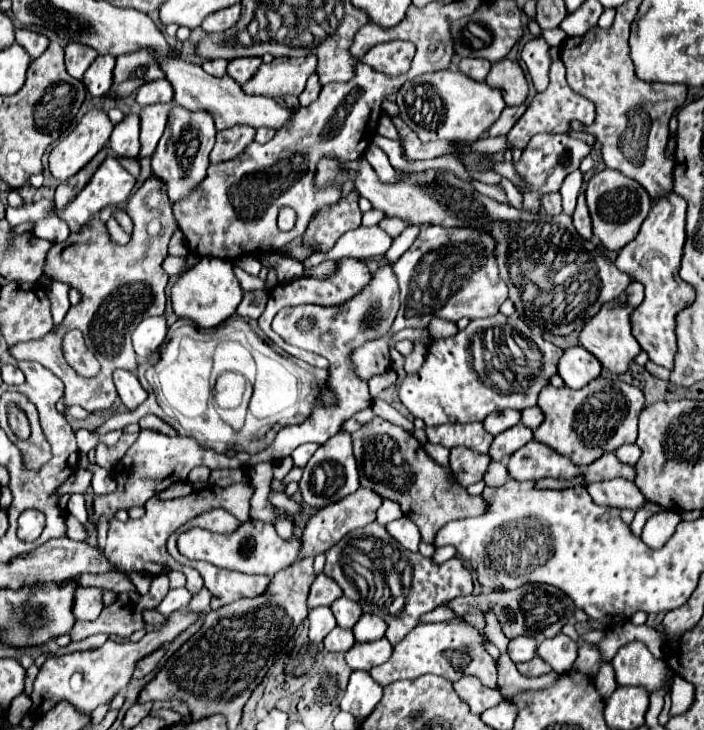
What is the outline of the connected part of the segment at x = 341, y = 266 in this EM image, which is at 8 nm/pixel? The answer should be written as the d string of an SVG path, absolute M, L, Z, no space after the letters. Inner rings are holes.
M344 258L338 262L338 272L328 278L328 280L316 280L316 278L308 278L308 276L302 276L298 280L292 280L292 282L280 282L276 288L270 290L270 298L268 298L268 304L266 304L266 310L262 312L262 316L258 318L258 324L260 328L264 330L264 334L274 340L282 350L286 350L288 354L316 366L316 368L328 368L328 360L322 358L322 356L316 356L316 354L310 354L306 350L298 350L298 348L292 348L288 344L284 344L284 340L278 336L278 334L272 334L270 332L270 322L272 318L276 316L276 312L284 306L298 306L298 304L318 304L318 306L336 306L336 304L344 304L350 300L350 296L356 296L356 292L360 292L364 286L368 286L368 280L372 278L368 266L362 262L362 260L354 260L354 258Z

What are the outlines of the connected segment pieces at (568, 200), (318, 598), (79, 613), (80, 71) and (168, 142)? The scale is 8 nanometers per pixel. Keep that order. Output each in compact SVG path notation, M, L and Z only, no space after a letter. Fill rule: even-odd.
M580 170L572 172L572 174L564 180L564 184L562 184L562 188L560 188L564 212L566 212L566 214L570 214L570 216L572 216L572 212L574 212L576 196L578 196L580 188L582 188L582 172L580 172Z
M320 574L312 588L310 588L310 596L308 596L308 608L318 608L318 606L330 606L336 598L342 596L342 588L328 578L326 574Z
M82 586L76 590L76 600L74 600L74 616L76 620L96 620L104 608L102 602L102 588L92 588L92 586Z
M70 42L64 50L66 50L66 70L68 70L68 74L76 80L82 80L88 66L96 60L98 52L94 48L88 48L88 46L76 44L76 42Z
M182 106L172 110L166 132L152 154L152 174L162 180L172 204L184 200L184 196L190 196L202 184L208 170L208 154L214 146L214 136L216 128L208 112L188 112Z

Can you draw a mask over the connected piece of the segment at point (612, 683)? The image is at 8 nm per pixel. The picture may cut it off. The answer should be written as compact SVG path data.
M602 662L600 664L600 670L598 670L596 678L594 678L594 684L596 684L596 688L598 688L602 698L608 698L612 694L612 688L618 686L616 680L614 680L614 672L612 672L612 664L610 662Z

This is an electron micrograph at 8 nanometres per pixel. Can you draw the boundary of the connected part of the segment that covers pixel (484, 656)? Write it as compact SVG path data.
M452 618L440 624L422 624L416 626L400 644L394 646L394 652L386 664L380 664L370 670L370 676L386 686L404 678L418 678L422 674L444 676L450 682L460 680L462 676L476 676L484 686L498 688L496 684L496 662L484 648L482 634L464 618Z

